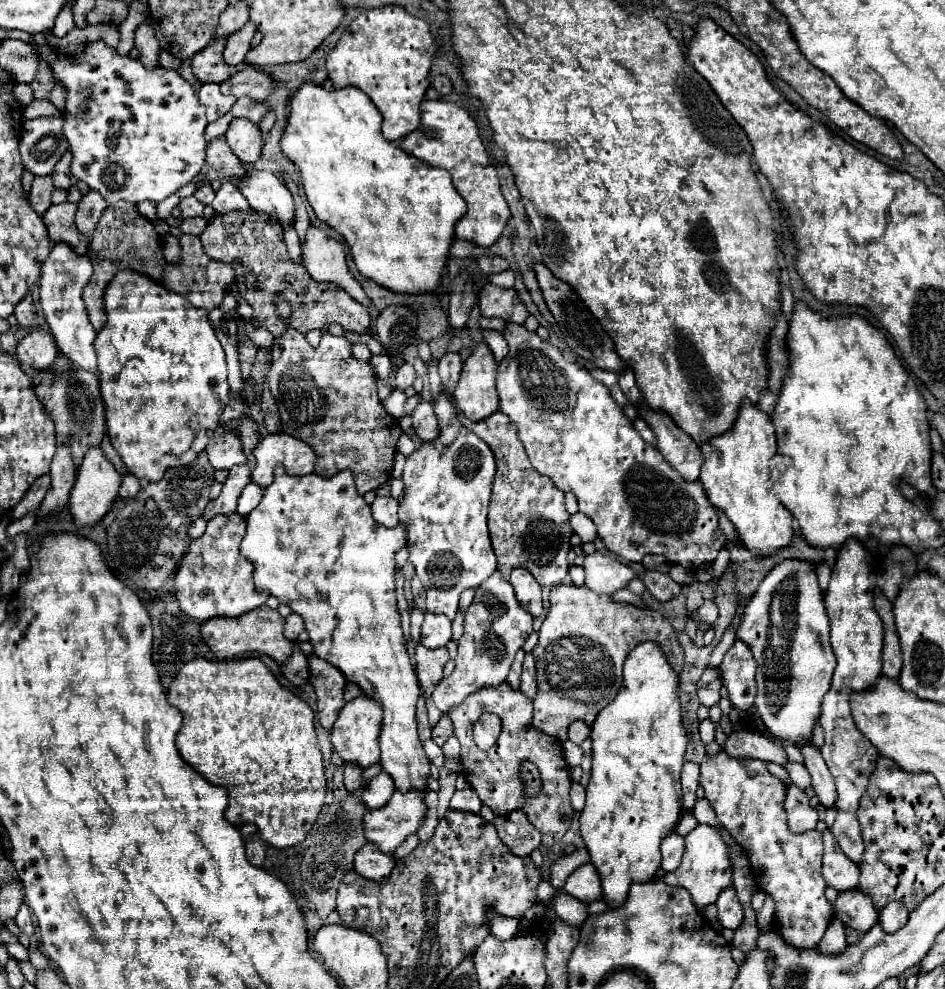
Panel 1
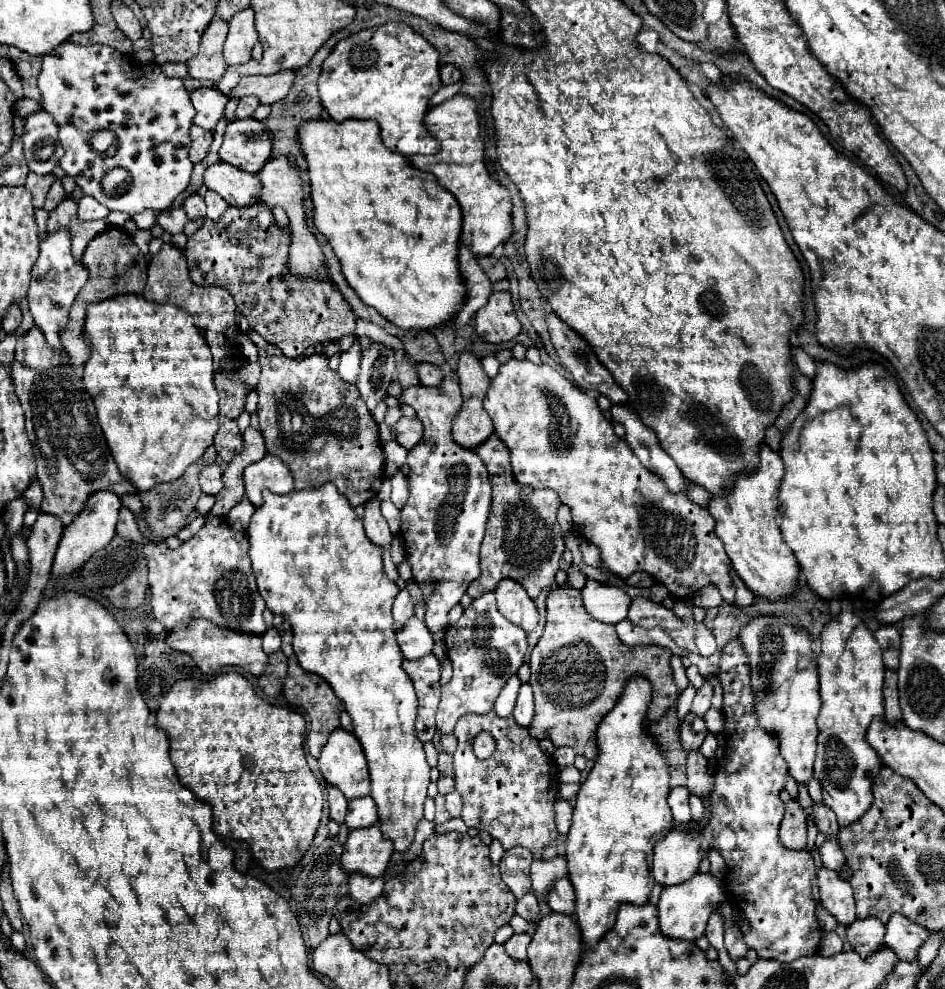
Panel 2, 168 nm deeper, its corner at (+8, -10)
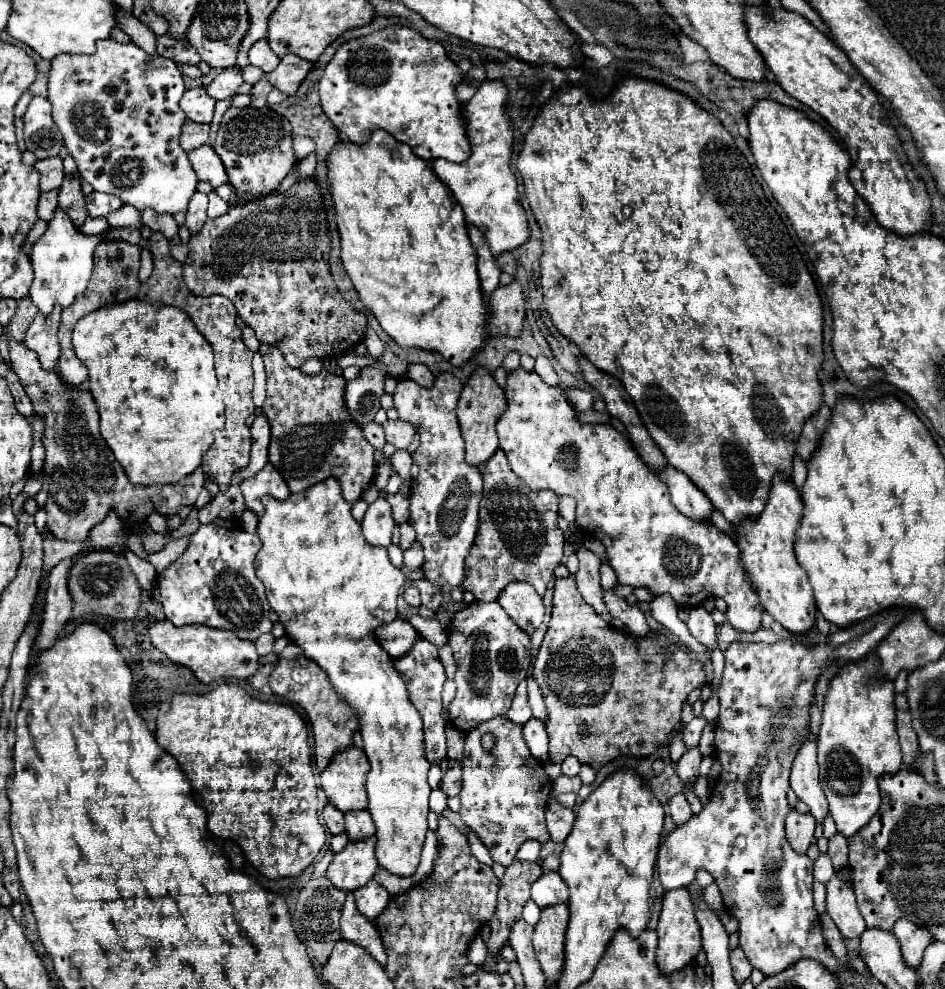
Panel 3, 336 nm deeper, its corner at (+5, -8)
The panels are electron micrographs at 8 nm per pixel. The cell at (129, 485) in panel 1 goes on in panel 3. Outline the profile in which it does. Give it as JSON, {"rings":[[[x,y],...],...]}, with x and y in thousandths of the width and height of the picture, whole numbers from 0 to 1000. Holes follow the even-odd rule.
{"rings":[[[229,525],[220,531],[212,531],[201,543],[199,555],[176,577],[167,579],[165,598],[176,626],[188,634],[210,630],[239,636],[260,648],[271,648],[277,640],[286,640],[286,612],[279,592],[269,577],[269,563],[275,553],[271,539],[256,537],[243,527]]]}

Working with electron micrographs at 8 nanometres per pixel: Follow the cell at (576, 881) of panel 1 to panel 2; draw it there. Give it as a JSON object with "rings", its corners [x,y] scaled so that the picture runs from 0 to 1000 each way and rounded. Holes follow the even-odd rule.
{"rings":[[[600,887],[587,891],[579,905],[579,913],[587,923],[604,925],[608,921],[608,901],[604,897],[604,891]]]}

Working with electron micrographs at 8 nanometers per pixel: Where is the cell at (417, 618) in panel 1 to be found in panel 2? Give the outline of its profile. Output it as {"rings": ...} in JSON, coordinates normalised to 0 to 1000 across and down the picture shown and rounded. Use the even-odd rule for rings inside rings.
{"rings":[[[429,596],[418,604],[416,624],[418,624],[420,632],[426,632],[431,626],[437,624],[437,608],[435,608],[435,604],[433,604],[433,600]]]}

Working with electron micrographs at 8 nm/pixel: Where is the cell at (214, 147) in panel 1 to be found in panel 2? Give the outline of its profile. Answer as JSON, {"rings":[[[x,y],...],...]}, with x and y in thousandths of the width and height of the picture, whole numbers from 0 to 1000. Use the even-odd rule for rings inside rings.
{"rings":[[[204,126],[202,128],[202,143],[204,143],[204,147],[202,147],[202,153],[200,153],[200,161],[202,161],[202,165],[208,167],[219,159],[219,153],[223,149],[225,137],[221,132]]]}

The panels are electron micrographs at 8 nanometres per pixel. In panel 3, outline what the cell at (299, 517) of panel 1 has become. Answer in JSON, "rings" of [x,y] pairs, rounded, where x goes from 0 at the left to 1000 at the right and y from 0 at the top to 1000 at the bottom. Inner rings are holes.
{"rings":[[[353,482],[324,494],[324,498],[309,498],[305,505],[301,507],[294,507],[290,503],[279,503],[277,505],[277,511],[281,515],[281,519],[275,523],[275,529],[273,529],[273,541],[275,541],[275,547],[277,547],[277,555],[275,559],[271,561],[271,579],[273,579],[273,585],[279,589],[281,594],[281,604],[284,604],[284,610],[286,614],[294,620],[296,624],[296,630],[301,632],[303,640],[307,642],[307,646],[324,660],[326,666],[330,666],[332,670],[337,670],[349,685],[353,697],[366,707],[368,713],[372,713],[379,723],[381,723],[381,741],[383,741],[383,747],[385,747],[385,761],[389,765],[389,771],[392,771],[392,782],[389,782],[389,792],[387,792],[387,798],[389,798],[389,820],[394,824],[394,830],[398,834],[398,869],[400,869],[400,875],[404,879],[408,879],[411,883],[415,885],[421,885],[421,887],[434,887],[438,885],[438,881],[442,879],[442,873],[444,873],[444,865],[447,865],[447,856],[449,856],[449,848],[451,848],[451,840],[453,840],[453,806],[455,806],[455,794],[451,790],[451,784],[453,784],[453,778],[455,778],[455,771],[453,767],[449,765],[449,751],[447,751],[447,727],[444,727],[444,721],[440,719],[440,715],[434,711],[432,707],[432,699],[430,699],[430,691],[428,687],[417,678],[417,672],[415,672],[415,664],[400,652],[398,644],[396,644],[396,636],[406,632],[406,630],[413,630],[421,624],[419,620],[419,604],[421,604],[421,598],[423,594],[430,589],[430,581],[419,575],[413,565],[411,565],[411,557],[406,553],[394,553],[387,549],[387,545],[383,543],[383,537],[381,537],[381,531],[379,527],[372,523],[370,519],[370,509],[362,503],[360,498],[360,490],[358,486],[353,486]]]}

